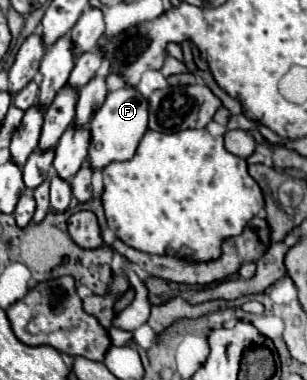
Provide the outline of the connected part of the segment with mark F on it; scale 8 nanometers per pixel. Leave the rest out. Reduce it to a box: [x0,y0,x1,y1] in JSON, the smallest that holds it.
[88,86,148,170]

